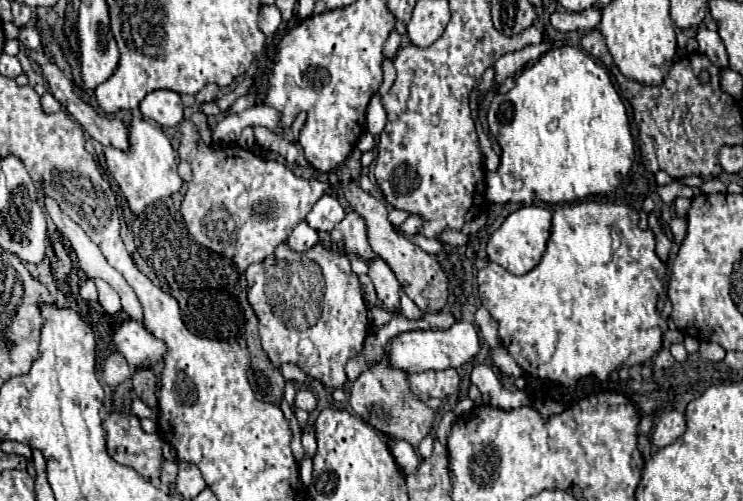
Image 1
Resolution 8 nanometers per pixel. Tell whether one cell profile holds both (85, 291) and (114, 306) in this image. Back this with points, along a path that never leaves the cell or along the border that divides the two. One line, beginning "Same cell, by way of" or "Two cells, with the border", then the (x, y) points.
Two cells, with the border (93, 279), (94, 284), (96, 284), (96, 288), (98, 289), (99, 295), (97, 304)

